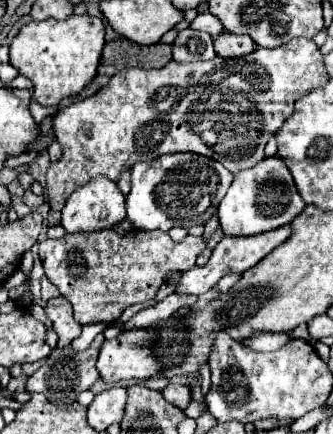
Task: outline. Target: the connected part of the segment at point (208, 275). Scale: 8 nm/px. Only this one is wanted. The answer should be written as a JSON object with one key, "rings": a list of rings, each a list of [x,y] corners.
{"rings":[[[286,225],[282,229],[268,231],[268,233],[260,233],[260,235],[254,235],[254,237],[228,237],[228,235],[224,235],[222,241],[214,247],[212,257],[204,267],[196,265],[190,271],[182,273],[180,281],[176,283],[174,293],[178,293],[178,295],[202,295],[208,289],[212,289],[224,275],[228,275],[228,273],[240,273],[242,275],[252,265],[256,265],[260,259],[264,259],[272,249],[276,249],[282,241],[286,241],[288,235],[290,235],[290,225]]]}

